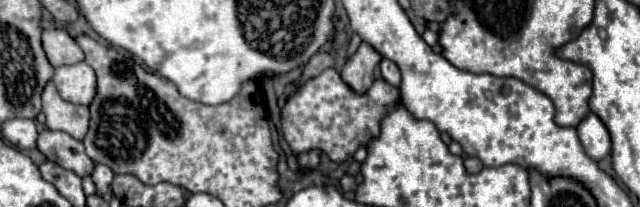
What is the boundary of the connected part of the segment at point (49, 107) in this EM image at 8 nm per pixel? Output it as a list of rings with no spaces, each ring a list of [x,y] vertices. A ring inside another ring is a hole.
[[[49,81],[41,93],[43,113],[47,115],[47,127],[65,131],[73,139],[83,139],[89,129],[89,109],[85,105],[73,105],[59,97],[55,85]]]

